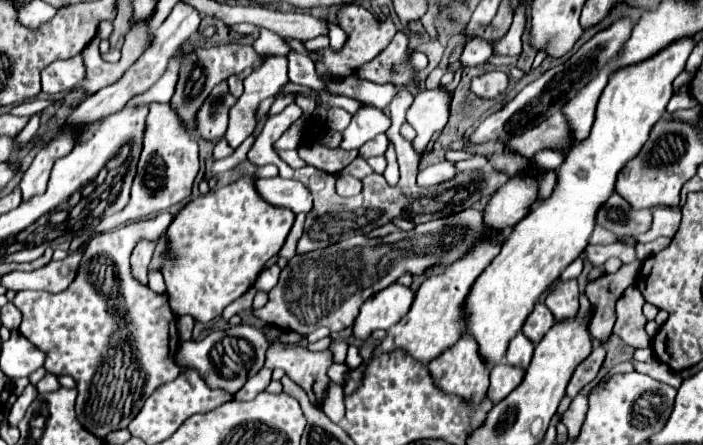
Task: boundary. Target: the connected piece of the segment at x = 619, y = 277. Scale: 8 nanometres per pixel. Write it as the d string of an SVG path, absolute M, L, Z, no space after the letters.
M640 262L626 264L614 274L602 272L596 280L590 280L586 284L586 296L594 308L592 318L588 322L588 330L600 342L610 336L612 326L616 322L616 312L614 312L616 300L630 284L634 284L634 280L638 278L638 270Z

